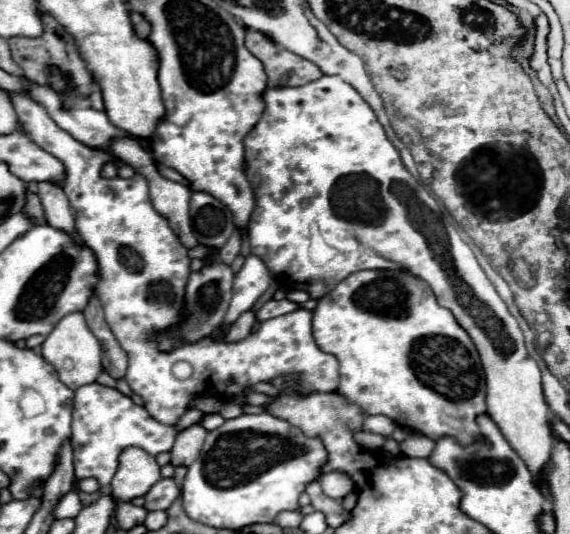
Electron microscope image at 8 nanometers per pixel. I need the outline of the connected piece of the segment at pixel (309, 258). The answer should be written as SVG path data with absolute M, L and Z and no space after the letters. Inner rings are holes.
M322 76L296 88L270 88L264 94L264 102L266 108L262 118L244 140L246 176L256 196L256 208L248 224L248 242L252 254L256 254L268 266L278 282L286 284L288 288L306 290L314 300L326 296L338 282L342 282L342 278L358 270L404 268L426 280L434 294L438 294L438 302L452 310L452 314L458 318L458 324L474 338L474 344L478 346L486 372L488 416L500 428L514 452L530 468L542 494L552 500L546 466L550 462L554 436L550 432L550 408L546 406L542 394L540 368L528 356L516 318L508 312L508 306L486 278L470 246L460 238L456 226L442 216L440 204L436 206L434 196L426 190L426 186L422 186L404 168L398 150L388 140L374 110L340 76ZM314 224L318 226L318 232L326 244L338 250L334 258L322 264L320 254L316 256L316 250L312 250L310 244Z

